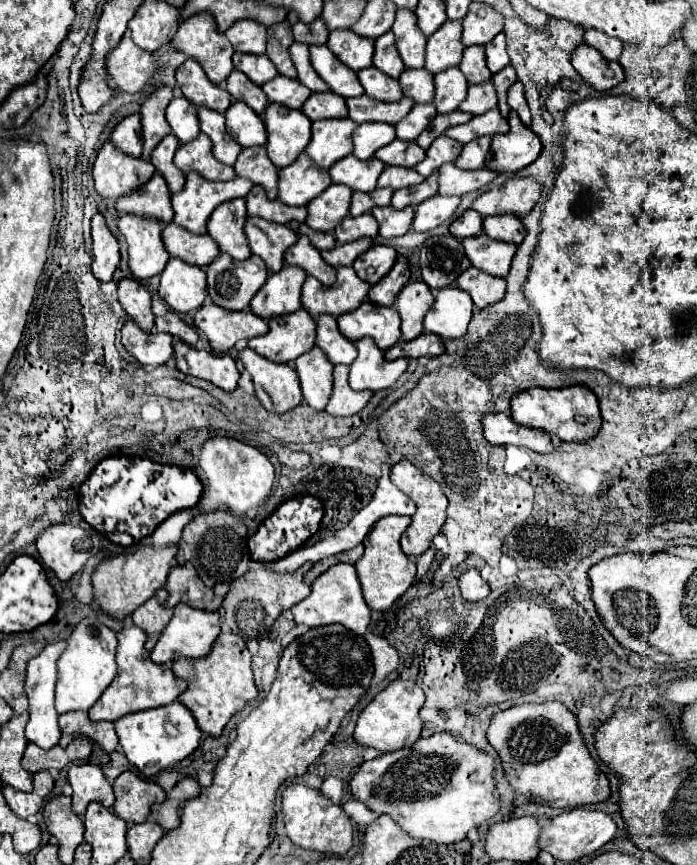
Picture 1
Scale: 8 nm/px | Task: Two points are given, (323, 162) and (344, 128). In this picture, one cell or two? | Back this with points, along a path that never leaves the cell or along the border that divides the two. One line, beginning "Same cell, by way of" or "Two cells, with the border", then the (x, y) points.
Same cell, by way of (325, 163)

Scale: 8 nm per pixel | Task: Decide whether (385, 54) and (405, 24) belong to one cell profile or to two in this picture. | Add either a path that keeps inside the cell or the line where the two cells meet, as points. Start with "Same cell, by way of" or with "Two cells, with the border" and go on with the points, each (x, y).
Two cells, with the border (391, 31), (395, 34), (396, 46), (398, 47), (398, 52), (400, 53), (402, 60), (404, 61), (405, 68)

